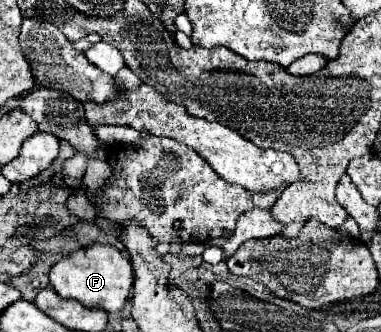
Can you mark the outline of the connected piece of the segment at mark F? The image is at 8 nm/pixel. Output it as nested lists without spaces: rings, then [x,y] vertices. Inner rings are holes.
[[[90,244],[78,252],[68,254],[50,268],[50,284],[58,296],[80,300],[84,306],[100,306],[106,312],[118,312],[124,306],[126,298],[130,296],[132,282],[134,272],[130,260],[110,244]]]

